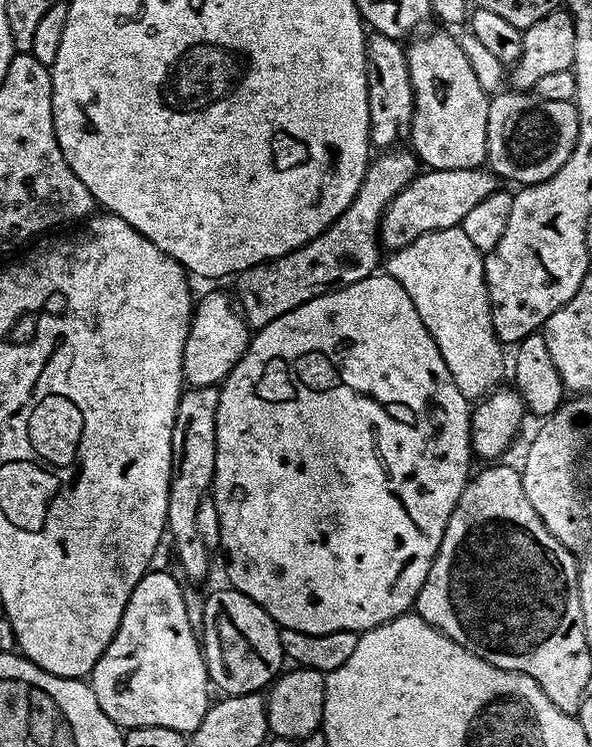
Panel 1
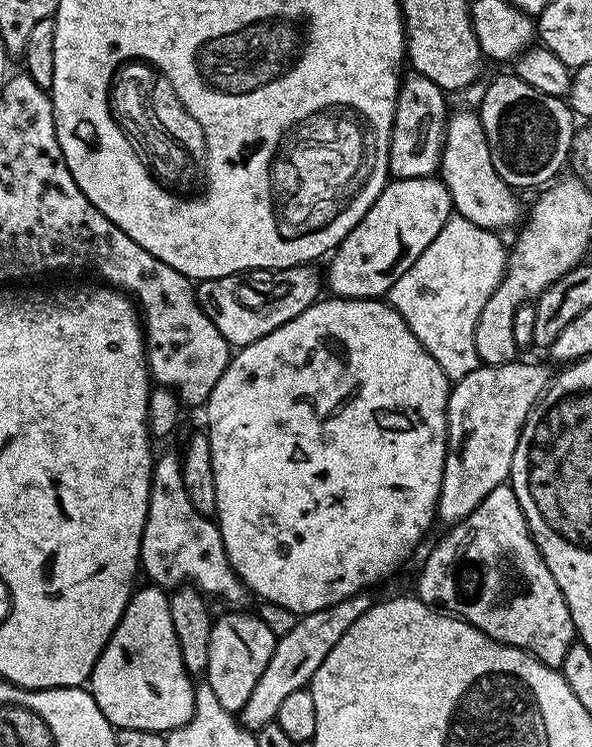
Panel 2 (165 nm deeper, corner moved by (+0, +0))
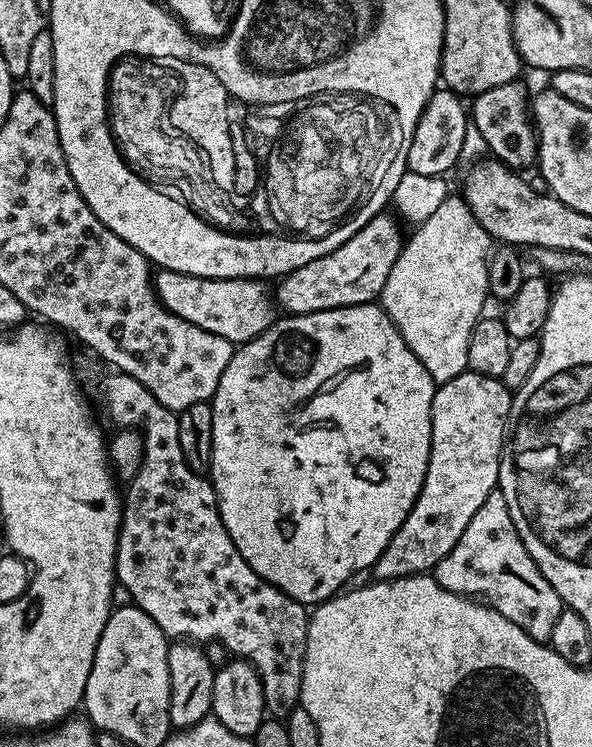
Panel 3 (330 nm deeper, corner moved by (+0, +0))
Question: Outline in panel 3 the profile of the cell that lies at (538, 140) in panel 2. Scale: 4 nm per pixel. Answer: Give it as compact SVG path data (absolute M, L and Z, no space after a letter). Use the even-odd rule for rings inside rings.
M520 82L494 86L494 90L479 92L470 104L470 124L482 134L488 152L513 171L537 163L538 132L530 115L530 95Z

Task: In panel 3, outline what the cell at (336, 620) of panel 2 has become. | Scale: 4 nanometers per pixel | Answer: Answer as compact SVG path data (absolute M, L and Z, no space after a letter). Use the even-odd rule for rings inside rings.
M474 371L458 374L450 382L439 385L432 403L432 453L426 470L426 478L406 522L390 538L383 554L376 559L370 572L376 580L401 580L407 576L423 576L431 573L454 550L458 538L470 526L470 518L478 514L482 502L491 492L497 491L500 482L500 462L506 448L506 421L512 414L513 393L503 379L483 376Z

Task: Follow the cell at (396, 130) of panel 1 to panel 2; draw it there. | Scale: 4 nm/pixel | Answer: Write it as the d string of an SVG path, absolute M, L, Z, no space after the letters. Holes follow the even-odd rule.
M408 74L400 81L400 93L396 99L396 109L394 110L394 126L392 127L392 137L388 147L388 171L395 179L405 180L406 178L422 178L431 176L439 169L440 155L444 149L444 135L448 129L448 117L450 107L446 101L444 89L439 88L430 78Z

